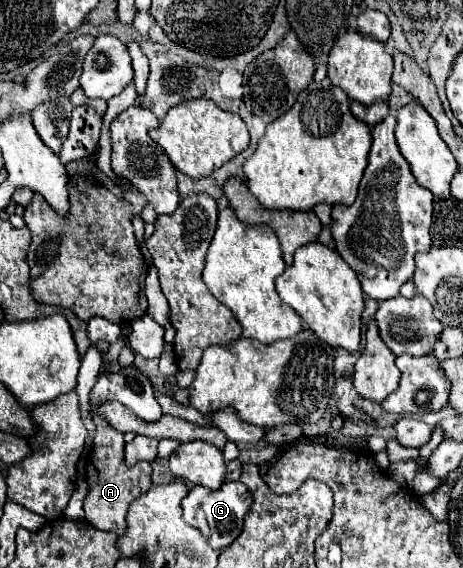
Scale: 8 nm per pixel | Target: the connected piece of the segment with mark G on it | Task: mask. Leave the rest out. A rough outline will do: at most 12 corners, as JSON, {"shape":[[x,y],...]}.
{"shape":[[242,482],[192,486],[184,522],[214,550],[244,528],[252,494]]}

